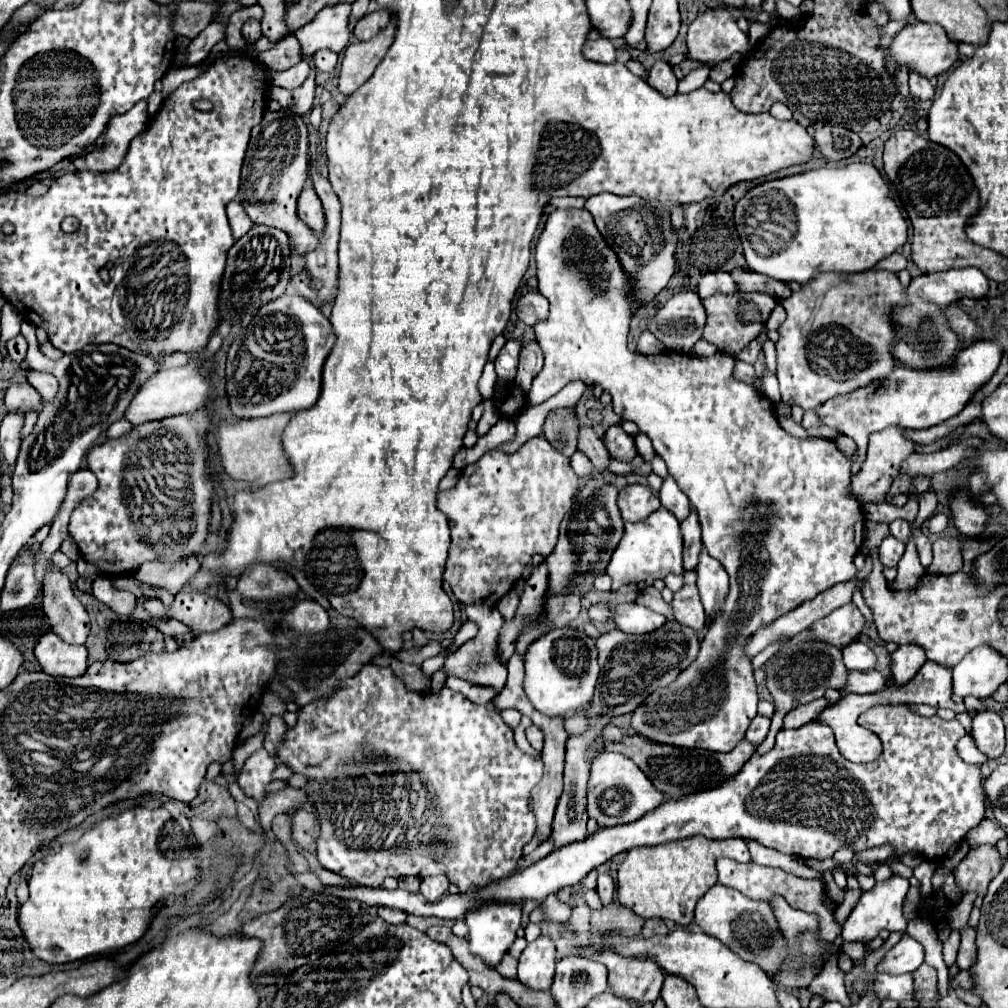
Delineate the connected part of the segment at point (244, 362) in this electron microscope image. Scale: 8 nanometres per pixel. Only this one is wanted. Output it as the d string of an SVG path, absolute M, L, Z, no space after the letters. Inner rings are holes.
M282 295L266 305L254 315L252 323L238 335L228 351L226 361L226 393L230 409L236 419L248 417L268 417L282 411L304 411L310 409L320 397L322 385L322 367L336 343L330 321L318 311L316 305L306 301L300 295Z

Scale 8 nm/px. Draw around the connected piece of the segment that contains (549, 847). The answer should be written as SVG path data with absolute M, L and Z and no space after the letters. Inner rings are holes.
M552 835L548 840L539 845L533 852L529 855L526 855L525 860L523 860L526 864L535 863L536 861L546 857L553 850L553 838ZM527 857L527 862L526 862Z

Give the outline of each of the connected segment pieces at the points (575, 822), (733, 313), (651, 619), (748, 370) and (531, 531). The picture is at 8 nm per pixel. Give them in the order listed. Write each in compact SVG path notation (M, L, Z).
M604 721L604 725L596 725L596 729L588 729L588 733L582 735L570 735L568 743L566 743L566 767L564 767L564 791L560 795L558 807L556 807L556 817L554 817L554 849L560 849L568 843L580 841L588 835L586 831L586 821L588 821L588 813L584 809L586 805L586 785L588 785L588 773L590 773L590 765L592 765L592 757L596 757L598 751L588 749L588 741L592 741L592 737L600 737L600 729L606 727L608 721Z
M732 293L732 295L712 295L704 299L704 307L708 313L708 323L704 327L704 339L714 343L718 351L726 355L738 355L758 333L766 327L766 321L772 309L778 305L774 297L768 293Z
M624 603L614 609L614 621L620 631L642 635L642 633L652 633L654 629L664 625L666 617L656 611L650 611L644 605Z
M738 361L738 363L736 363L736 369L734 369L734 377L736 377L736 380L738 381L751 384L756 377L756 375L754 375L753 365Z
M544 437L526 441L512 455L506 455L500 449L492 449L484 453L476 463L468 465L460 473L460 479L452 489L438 493L436 503L436 507L446 515L450 523L452 543L444 579L450 583L454 597L466 605L496 607L500 597L516 585L524 565L532 559L532 553L552 553L558 537L558 525L562 517L572 509L574 497L578 493L578 483L580 479L572 471L568 457L552 449Z

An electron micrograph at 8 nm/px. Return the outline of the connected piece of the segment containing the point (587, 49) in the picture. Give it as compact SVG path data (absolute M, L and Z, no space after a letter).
M610 39L586 41L582 53L588 61L596 61L596 63L614 63L616 61L616 49L610 43Z

